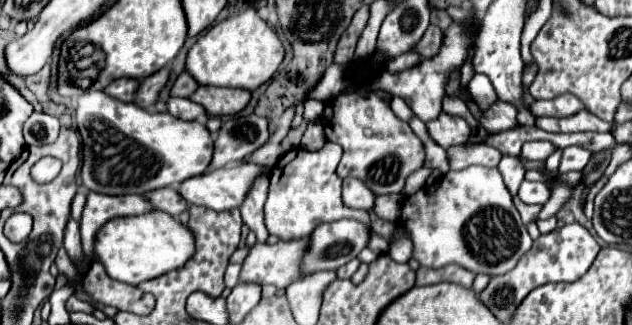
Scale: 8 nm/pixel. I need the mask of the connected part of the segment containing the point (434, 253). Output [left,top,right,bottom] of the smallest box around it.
[401,165,533,277]

